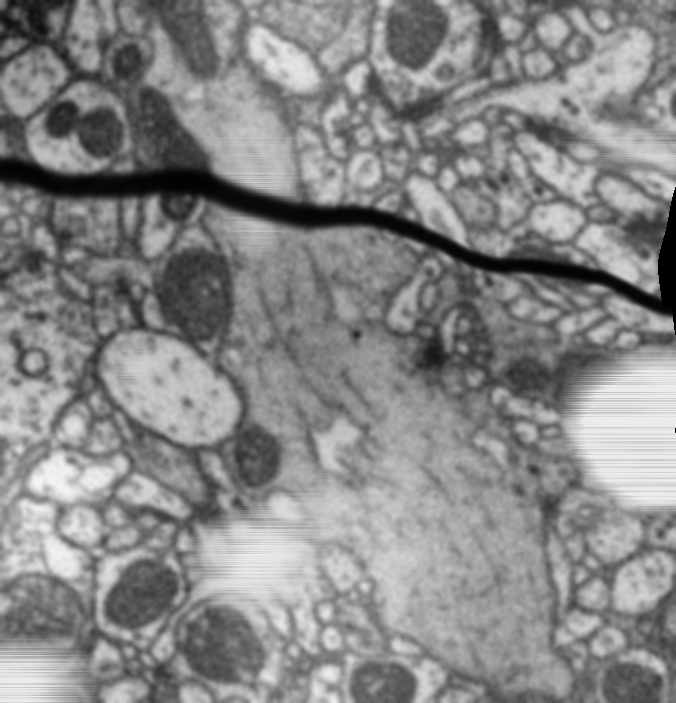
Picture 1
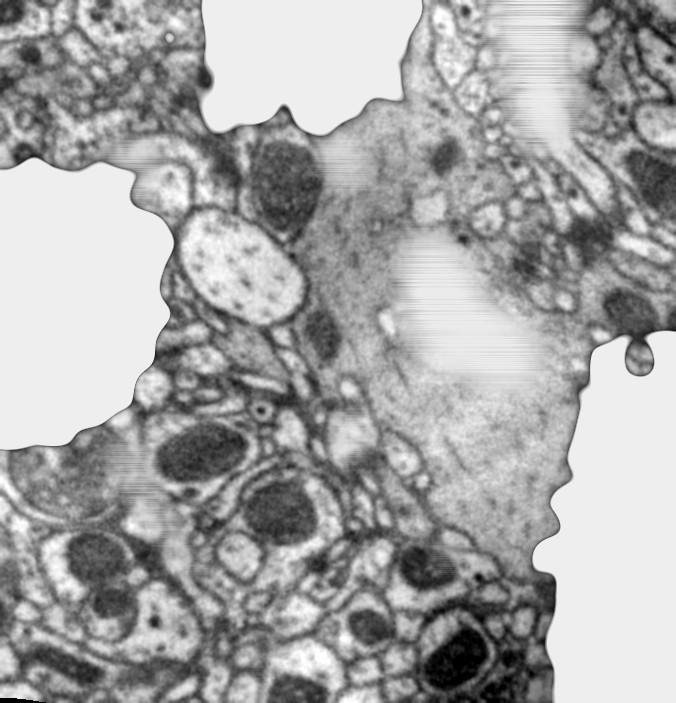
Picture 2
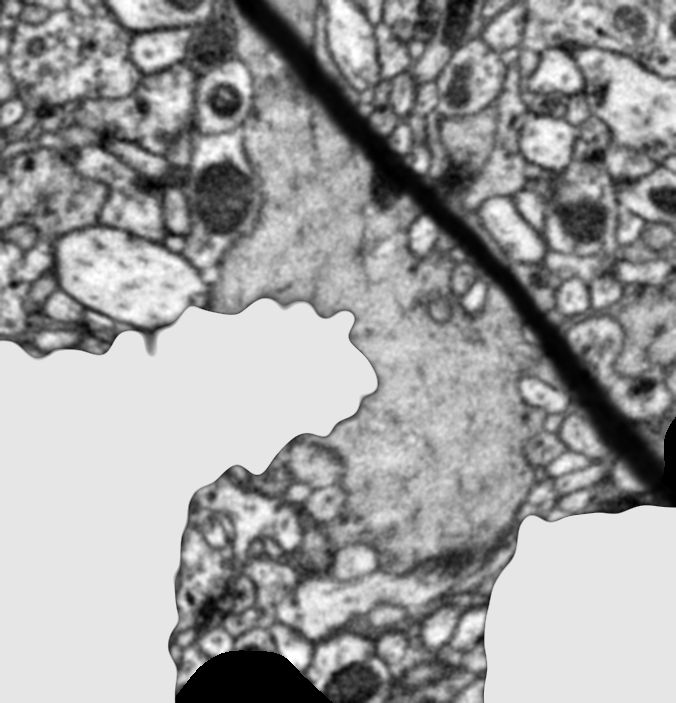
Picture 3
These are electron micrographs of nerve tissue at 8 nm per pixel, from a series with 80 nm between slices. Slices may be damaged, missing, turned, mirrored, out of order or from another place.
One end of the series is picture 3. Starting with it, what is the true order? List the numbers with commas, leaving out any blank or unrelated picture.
3, 2, 1

